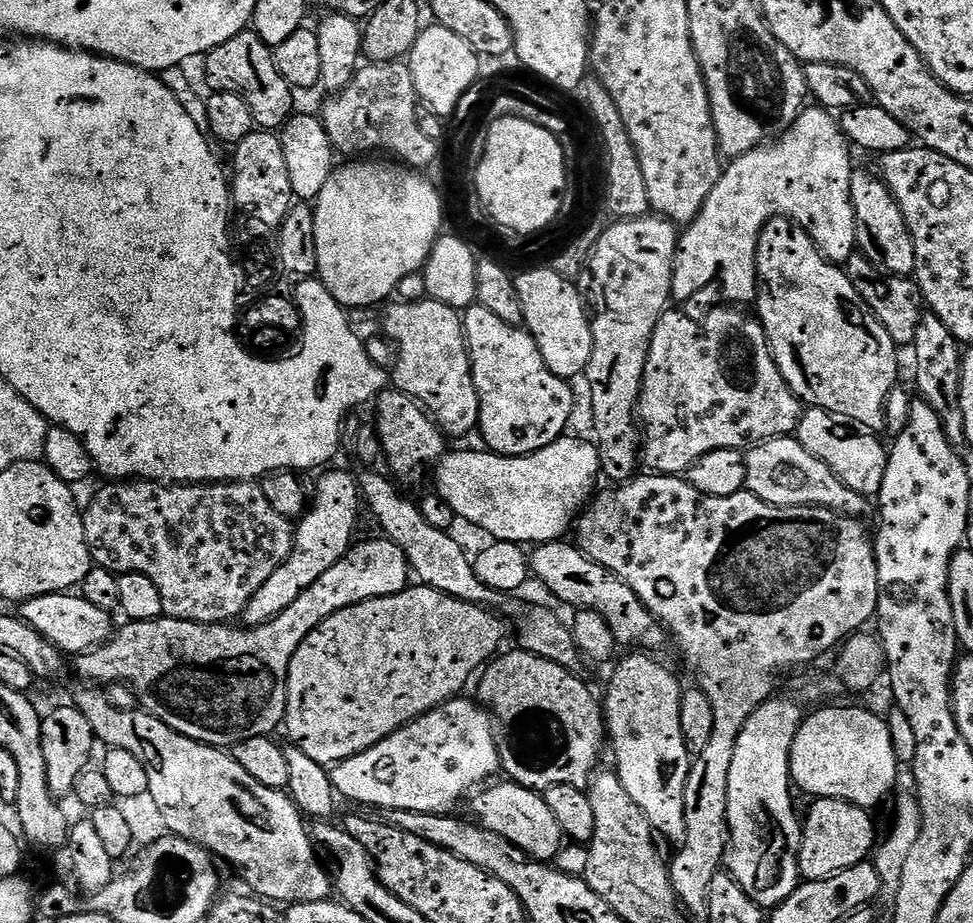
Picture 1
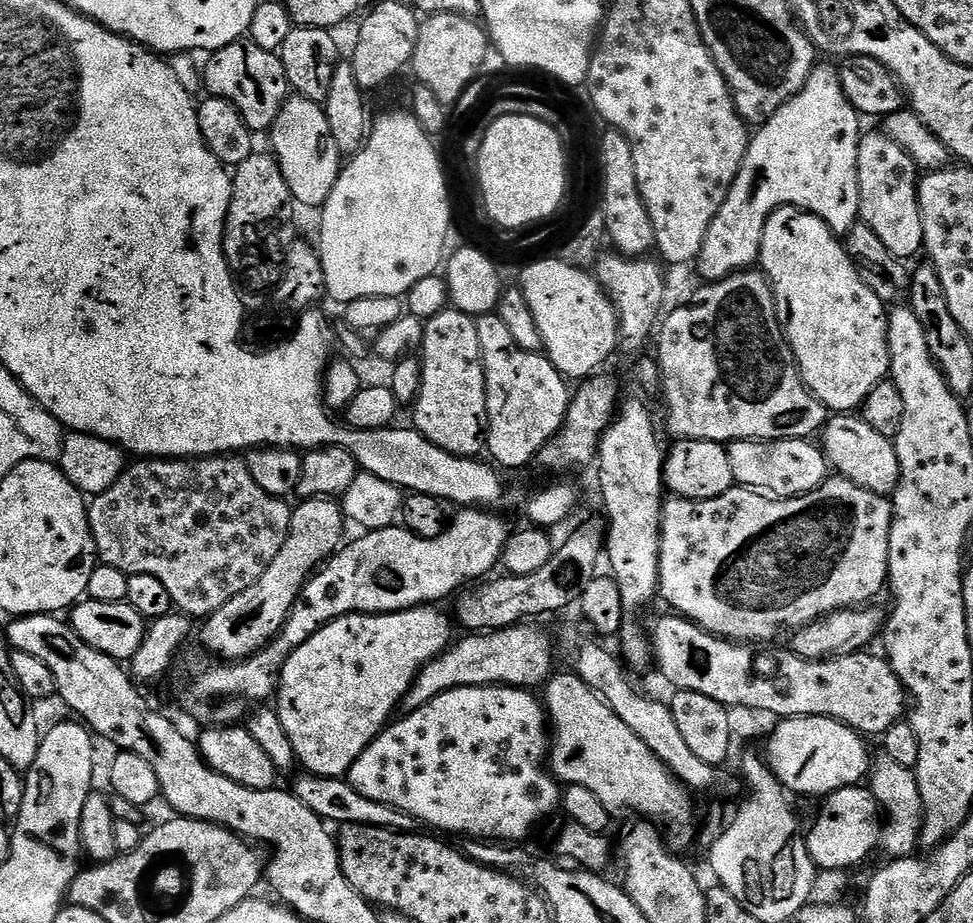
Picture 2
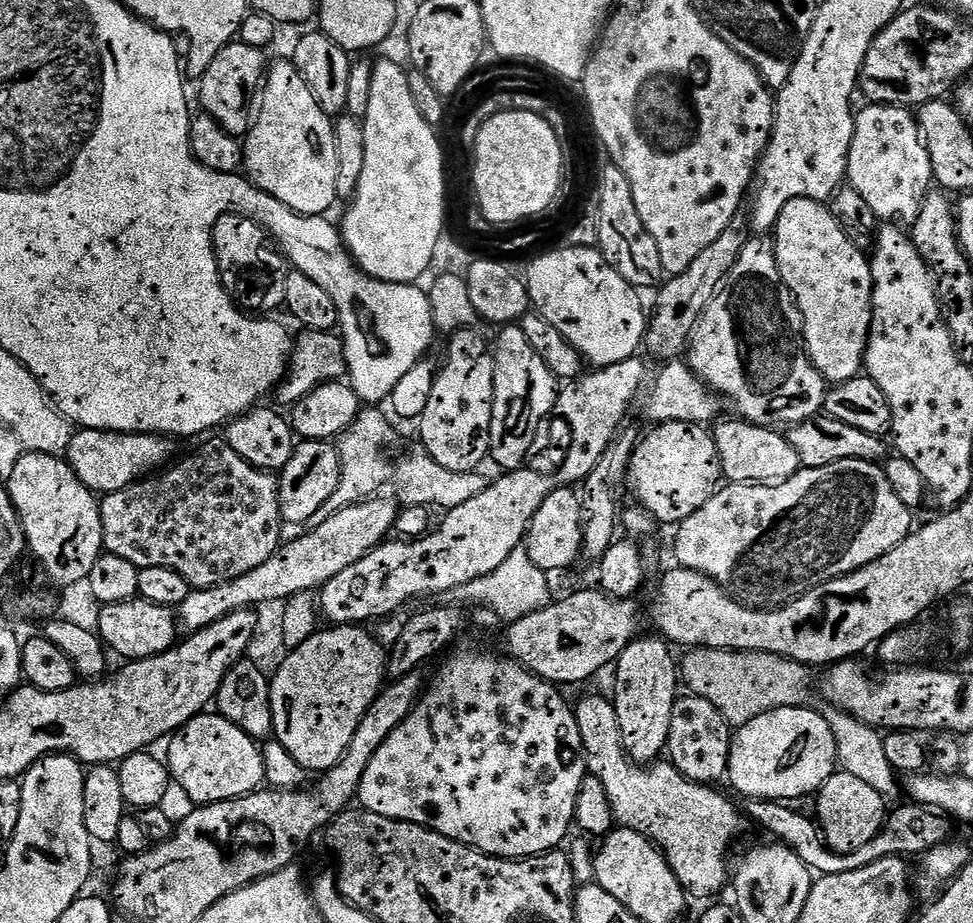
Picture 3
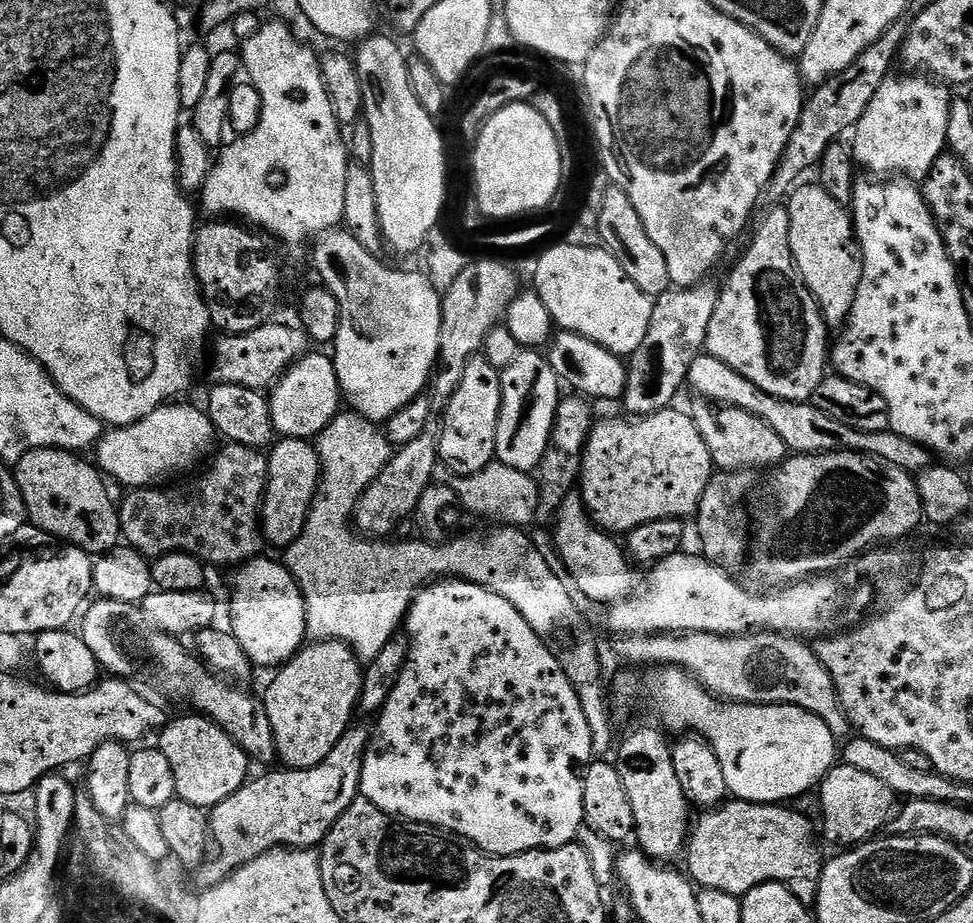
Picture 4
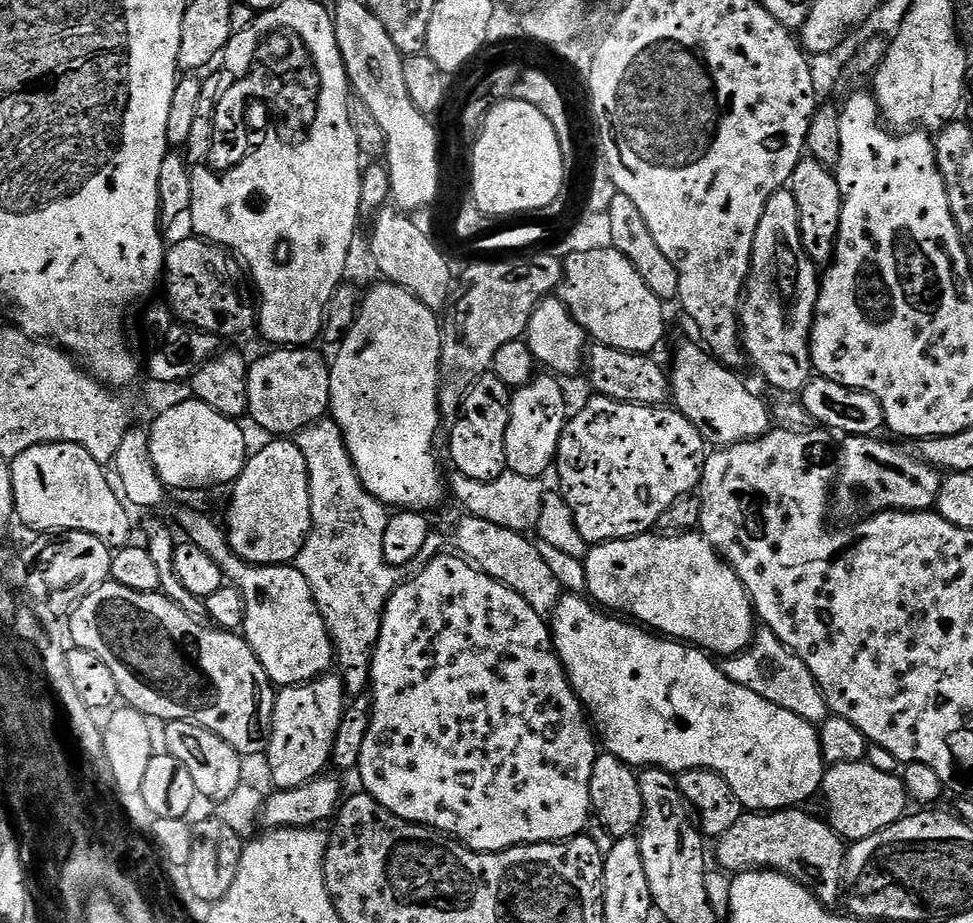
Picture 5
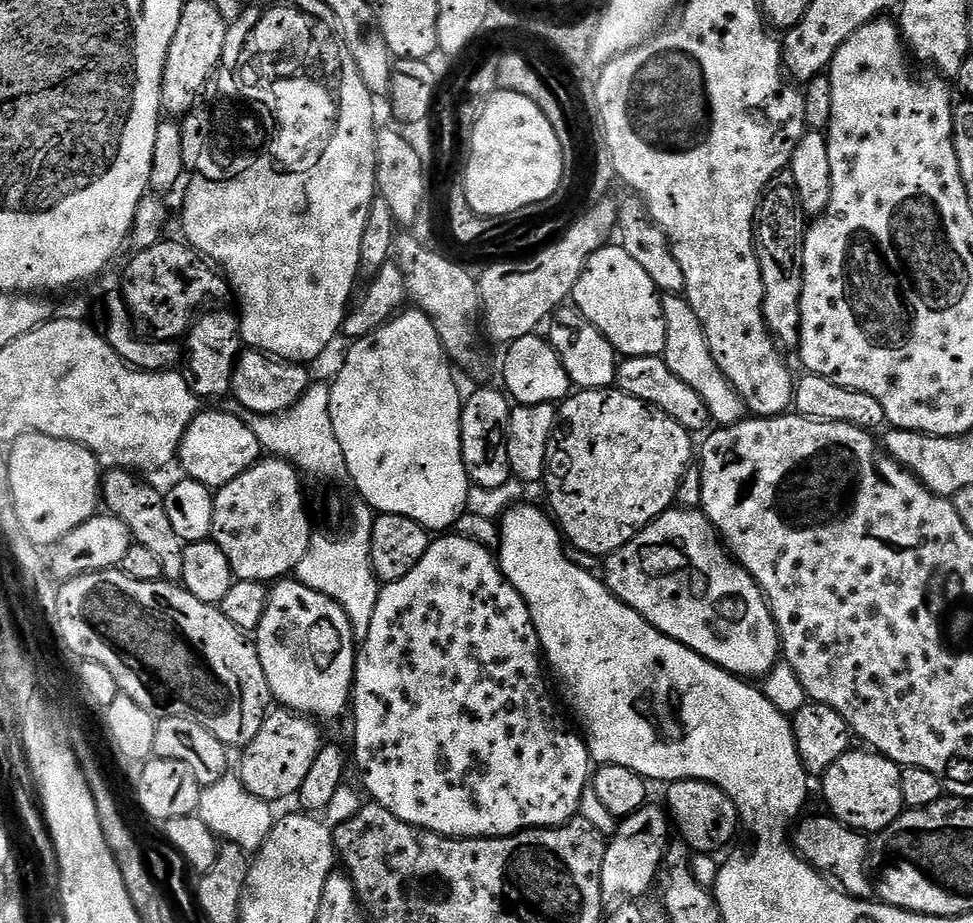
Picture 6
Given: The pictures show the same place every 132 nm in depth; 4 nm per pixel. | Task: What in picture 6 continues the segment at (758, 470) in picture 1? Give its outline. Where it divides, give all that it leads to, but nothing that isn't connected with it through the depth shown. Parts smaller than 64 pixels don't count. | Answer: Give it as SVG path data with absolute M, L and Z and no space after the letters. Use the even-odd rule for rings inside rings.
M668 294L661 299L660 305L662 314L666 318L666 346L663 354L666 366L670 366L670 370L678 374L678 378L682 378L682 382L686 382L690 390L695 390L698 398L702 398L706 410L710 410L713 421L717 425L737 424L745 419L746 409L742 398L730 386L722 370L718 370L714 362L714 354L710 354L710 346L706 342L702 322L698 322L698 314L694 314L687 299L676 294Z

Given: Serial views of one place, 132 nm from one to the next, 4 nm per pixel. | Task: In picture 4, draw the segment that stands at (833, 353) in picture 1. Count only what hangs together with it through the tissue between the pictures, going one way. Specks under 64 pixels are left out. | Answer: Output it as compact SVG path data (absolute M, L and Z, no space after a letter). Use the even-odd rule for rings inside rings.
M819 183L803 184L786 200L790 220L790 254L801 282L808 287L820 307L825 324L840 326L848 319L862 276L862 257L858 251L856 233L845 205L834 202L834 198L830 198Z

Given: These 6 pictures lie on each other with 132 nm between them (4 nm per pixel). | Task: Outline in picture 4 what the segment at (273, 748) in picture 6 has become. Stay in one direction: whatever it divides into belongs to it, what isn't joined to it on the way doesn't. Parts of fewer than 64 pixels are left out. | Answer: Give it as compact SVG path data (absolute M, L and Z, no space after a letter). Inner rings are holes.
M321 640L301 648L276 674L262 703L274 730L277 757L289 768L318 766L353 723L364 677L361 661L342 642Z

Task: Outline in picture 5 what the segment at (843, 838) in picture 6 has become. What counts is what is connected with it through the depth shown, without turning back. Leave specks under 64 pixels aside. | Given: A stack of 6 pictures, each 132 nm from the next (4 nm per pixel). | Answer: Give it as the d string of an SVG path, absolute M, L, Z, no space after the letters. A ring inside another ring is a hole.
M799 807L782 808L779 812L753 812L741 814L738 822L726 830L716 841L716 860L728 874L767 870L780 872L798 882L825 905L837 903L842 892L846 844L832 829L827 819L800 812Z

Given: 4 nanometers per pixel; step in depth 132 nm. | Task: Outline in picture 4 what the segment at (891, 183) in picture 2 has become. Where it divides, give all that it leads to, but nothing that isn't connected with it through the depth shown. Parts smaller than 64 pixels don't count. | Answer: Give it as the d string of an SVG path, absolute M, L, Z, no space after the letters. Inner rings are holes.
M897 74L889 75L888 79L882 82L882 86L878 86L878 94L874 94L874 98L870 98L870 106L866 106L866 114L862 114L862 118L858 121L854 131L851 133L850 139L850 155L861 169L864 168L865 173L871 174L876 178L907 178L912 182L923 181L926 174L930 174L930 166L934 166L934 162L939 156L945 155L946 145L948 143L948 118L950 103L949 89L945 85L937 82L935 79L929 78L924 74L904 74L908 76L896 76Z

